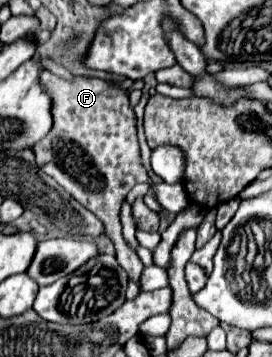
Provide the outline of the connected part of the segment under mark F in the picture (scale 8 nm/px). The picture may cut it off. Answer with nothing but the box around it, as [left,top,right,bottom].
[33,70,149,286]

